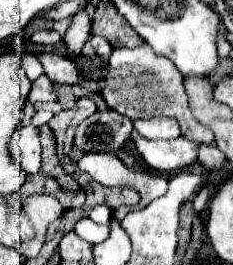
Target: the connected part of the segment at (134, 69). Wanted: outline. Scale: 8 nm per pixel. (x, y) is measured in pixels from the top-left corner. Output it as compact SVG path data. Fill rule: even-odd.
M148 44L140 48L116 48L108 60L108 74L102 82L102 96L110 110L128 116L130 120L150 118L150 116L168 116L178 120L182 136L188 140L212 142L212 132L202 126L188 108L188 98L184 92L184 78L174 68L172 60L152 52Z

